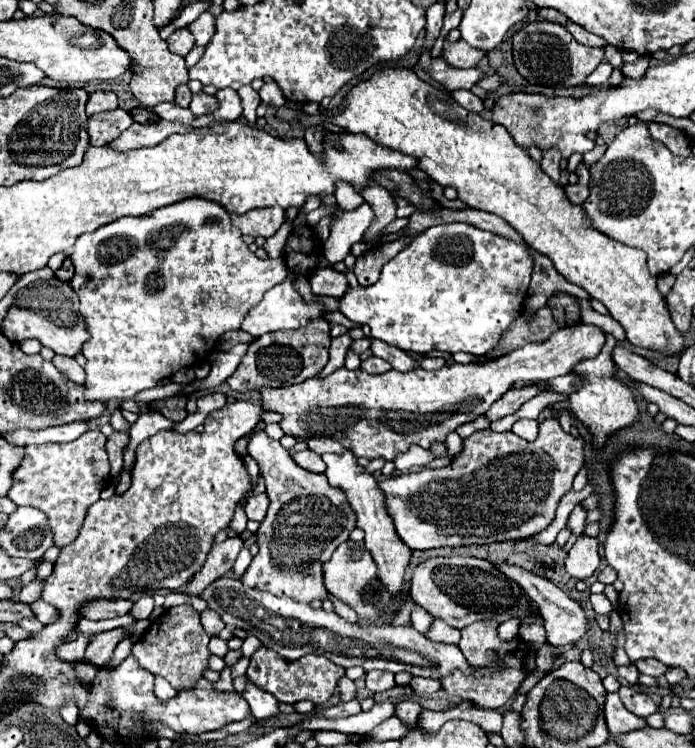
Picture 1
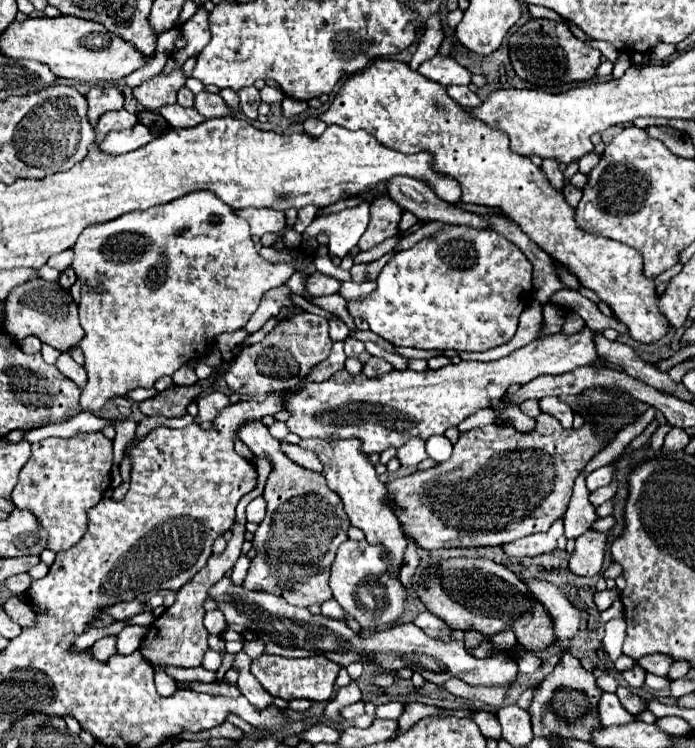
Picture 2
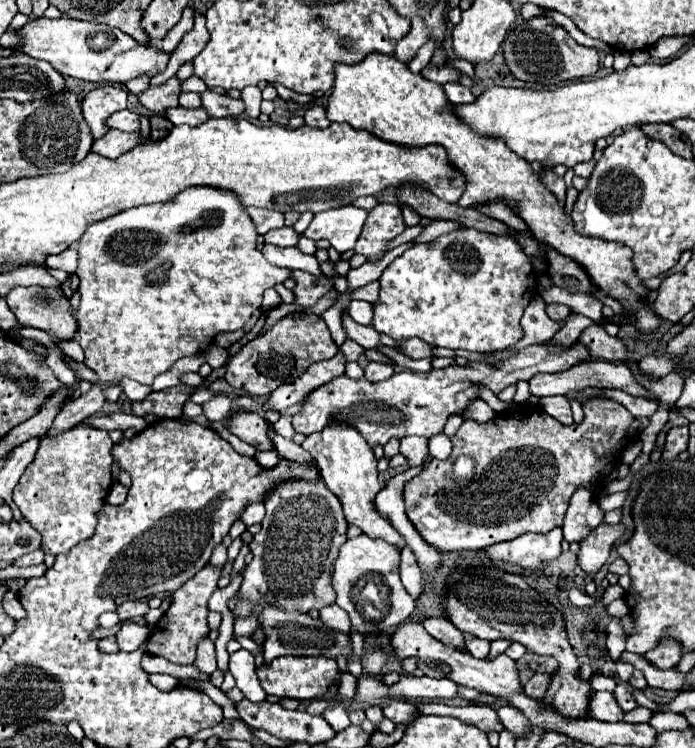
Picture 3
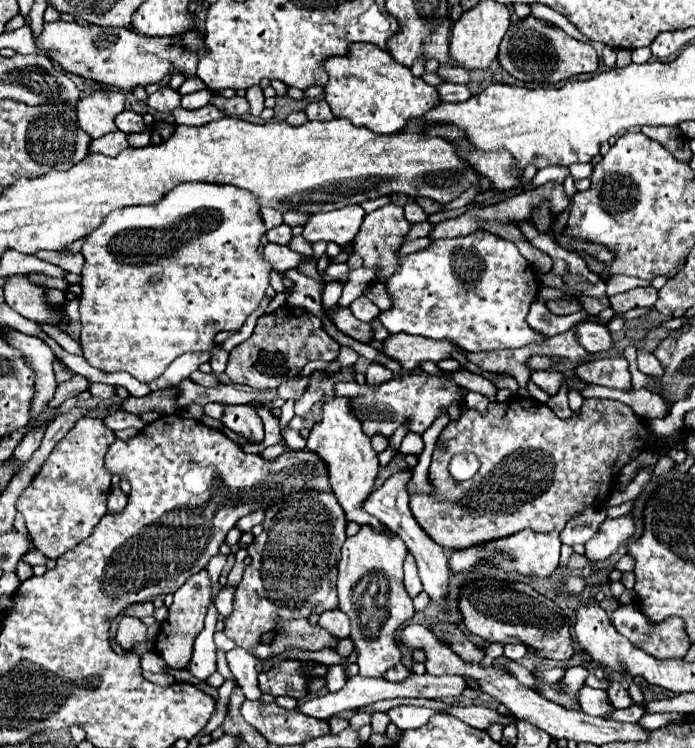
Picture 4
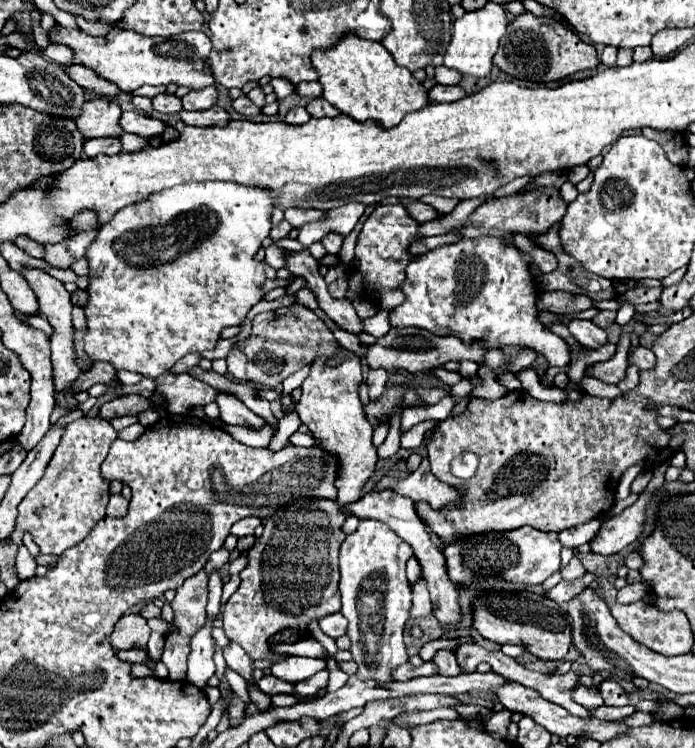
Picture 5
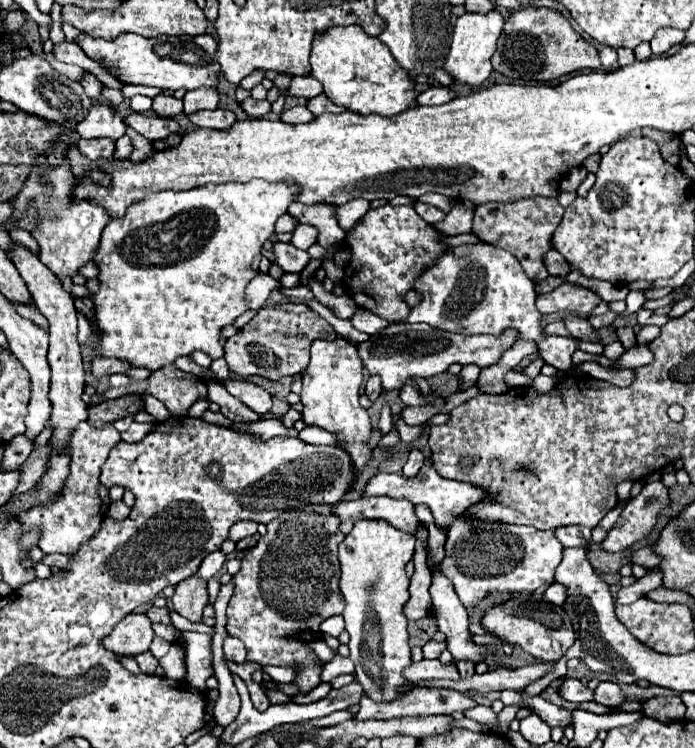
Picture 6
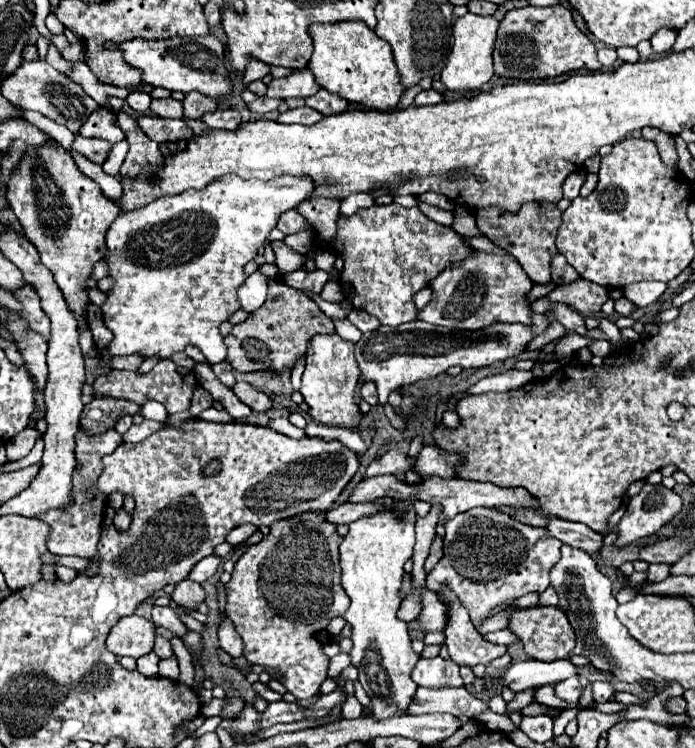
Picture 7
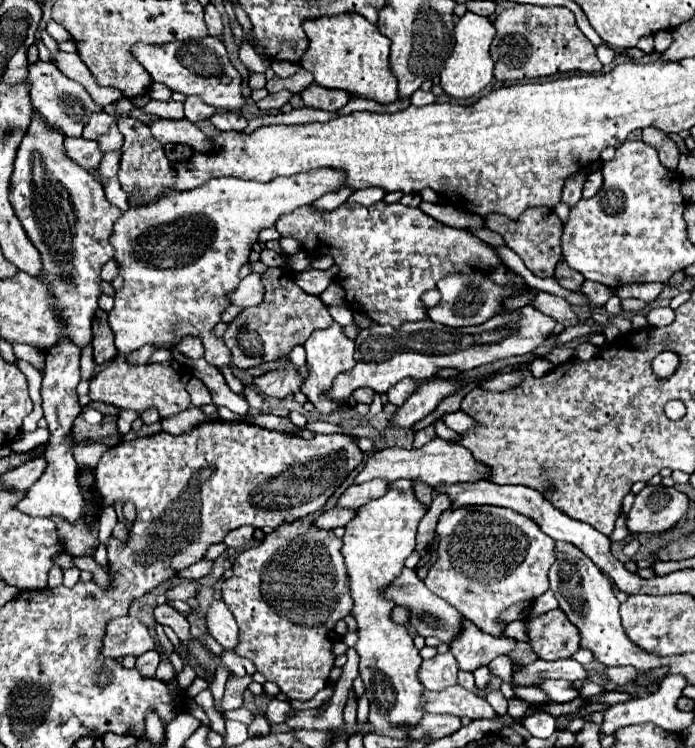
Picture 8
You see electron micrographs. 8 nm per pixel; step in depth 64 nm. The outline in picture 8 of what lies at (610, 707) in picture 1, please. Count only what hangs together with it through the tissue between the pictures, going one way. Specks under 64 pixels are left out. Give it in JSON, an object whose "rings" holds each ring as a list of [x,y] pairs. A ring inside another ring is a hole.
{"rings":[[[546,680],[540,688],[552,698],[552,702],[570,702],[580,696],[578,688],[568,680]]]}

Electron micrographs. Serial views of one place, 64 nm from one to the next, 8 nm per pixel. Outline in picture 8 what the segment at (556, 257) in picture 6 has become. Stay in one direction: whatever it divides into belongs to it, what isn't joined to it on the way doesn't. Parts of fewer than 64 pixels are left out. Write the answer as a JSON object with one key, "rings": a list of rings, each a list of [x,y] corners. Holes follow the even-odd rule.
{"rings":[[[560,260],[556,264],[556,272],[554,272],[554,278],[558,280],[558,284],[566,290],[576,290],[580,288],[580,284],[584,282],[584,276],[580,276],[580,272],[568,268],[568,264],[564,260]]]}

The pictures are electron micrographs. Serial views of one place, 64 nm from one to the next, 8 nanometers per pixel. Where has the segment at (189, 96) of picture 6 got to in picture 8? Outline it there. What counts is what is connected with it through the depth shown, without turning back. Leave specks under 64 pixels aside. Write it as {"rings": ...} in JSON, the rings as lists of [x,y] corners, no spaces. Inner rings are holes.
{"rings":[[[190,96],[190,98],[186,98],[184,106],[186,106],[186,118],[188,118],[190,122],[206,120],[206,118],[210,118],[210,116],[216,112],[216,108],[212,108],[212,106],[200,102],[198,96]]]}

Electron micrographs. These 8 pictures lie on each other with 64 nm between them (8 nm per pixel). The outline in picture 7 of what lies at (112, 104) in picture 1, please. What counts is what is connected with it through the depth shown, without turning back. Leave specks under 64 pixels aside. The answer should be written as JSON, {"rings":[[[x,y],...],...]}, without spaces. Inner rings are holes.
{"rings":[[[100,106],[98,110],[94,110],[78,134],[82,138],[102,138],[102,140],[108,140],[110,144],[124,140],[124,132],[116,124],[116,114],[106,106]]]}

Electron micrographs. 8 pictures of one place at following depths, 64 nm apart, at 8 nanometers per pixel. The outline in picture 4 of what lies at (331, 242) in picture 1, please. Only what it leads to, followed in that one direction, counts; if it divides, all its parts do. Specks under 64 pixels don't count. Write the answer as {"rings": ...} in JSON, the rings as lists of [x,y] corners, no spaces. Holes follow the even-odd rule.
{"rings":[[[358,204],[344,206],[332,212],[312,214],[304,226],[302,236],[312,244],[318,240],[326,240],[338,244],[340,248],[346,248],[348,244],[352,244],[354,236],[358,234],[364,214],[366,212]]]}

